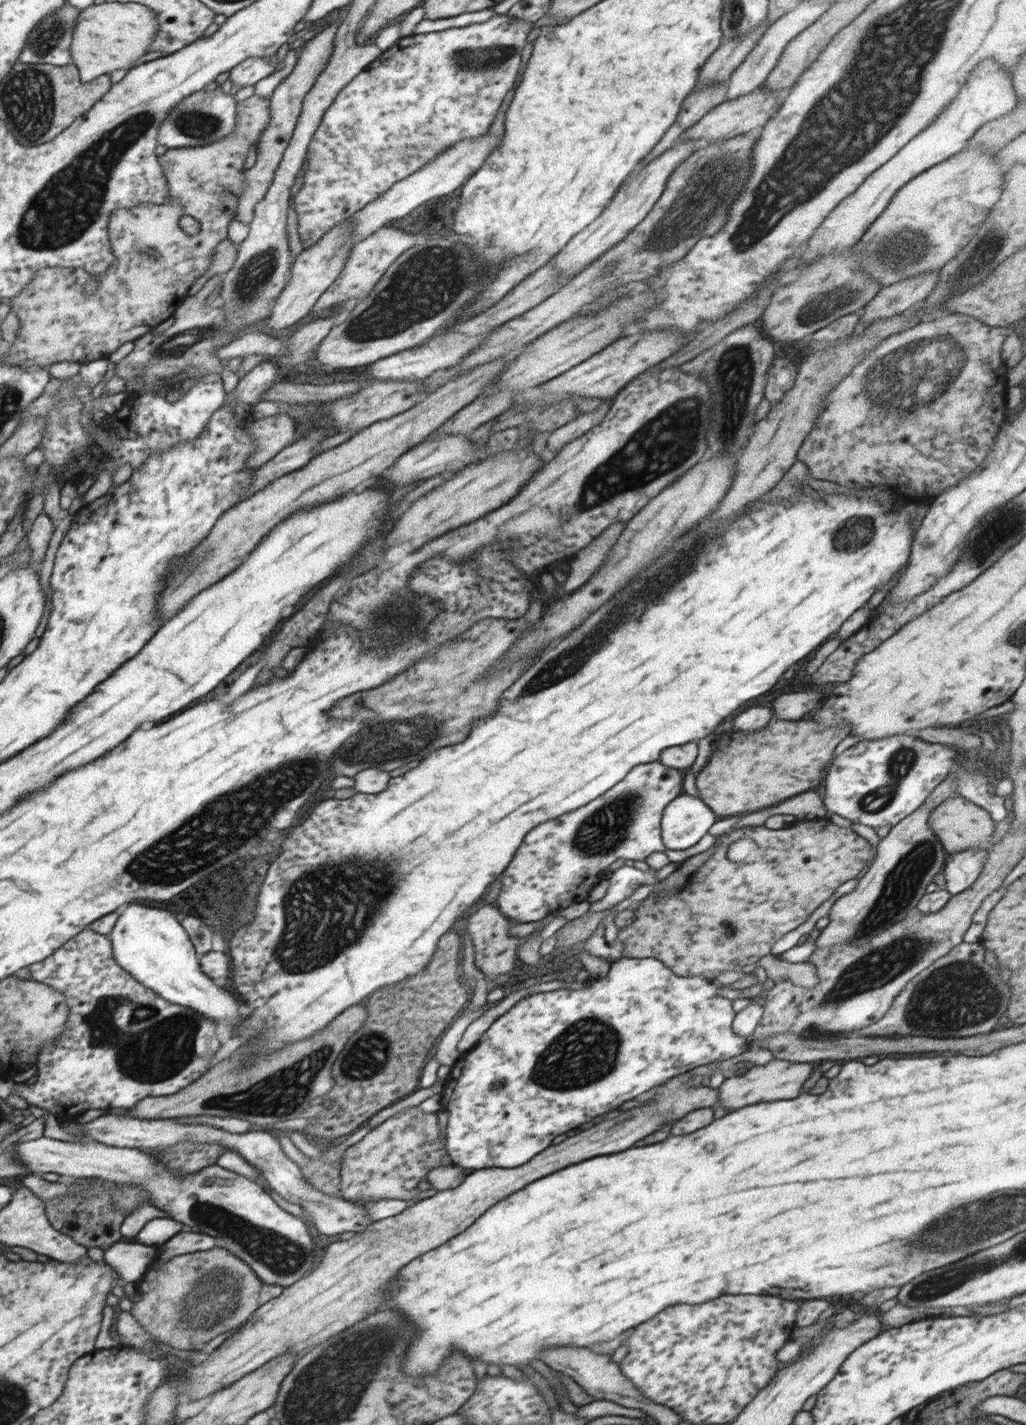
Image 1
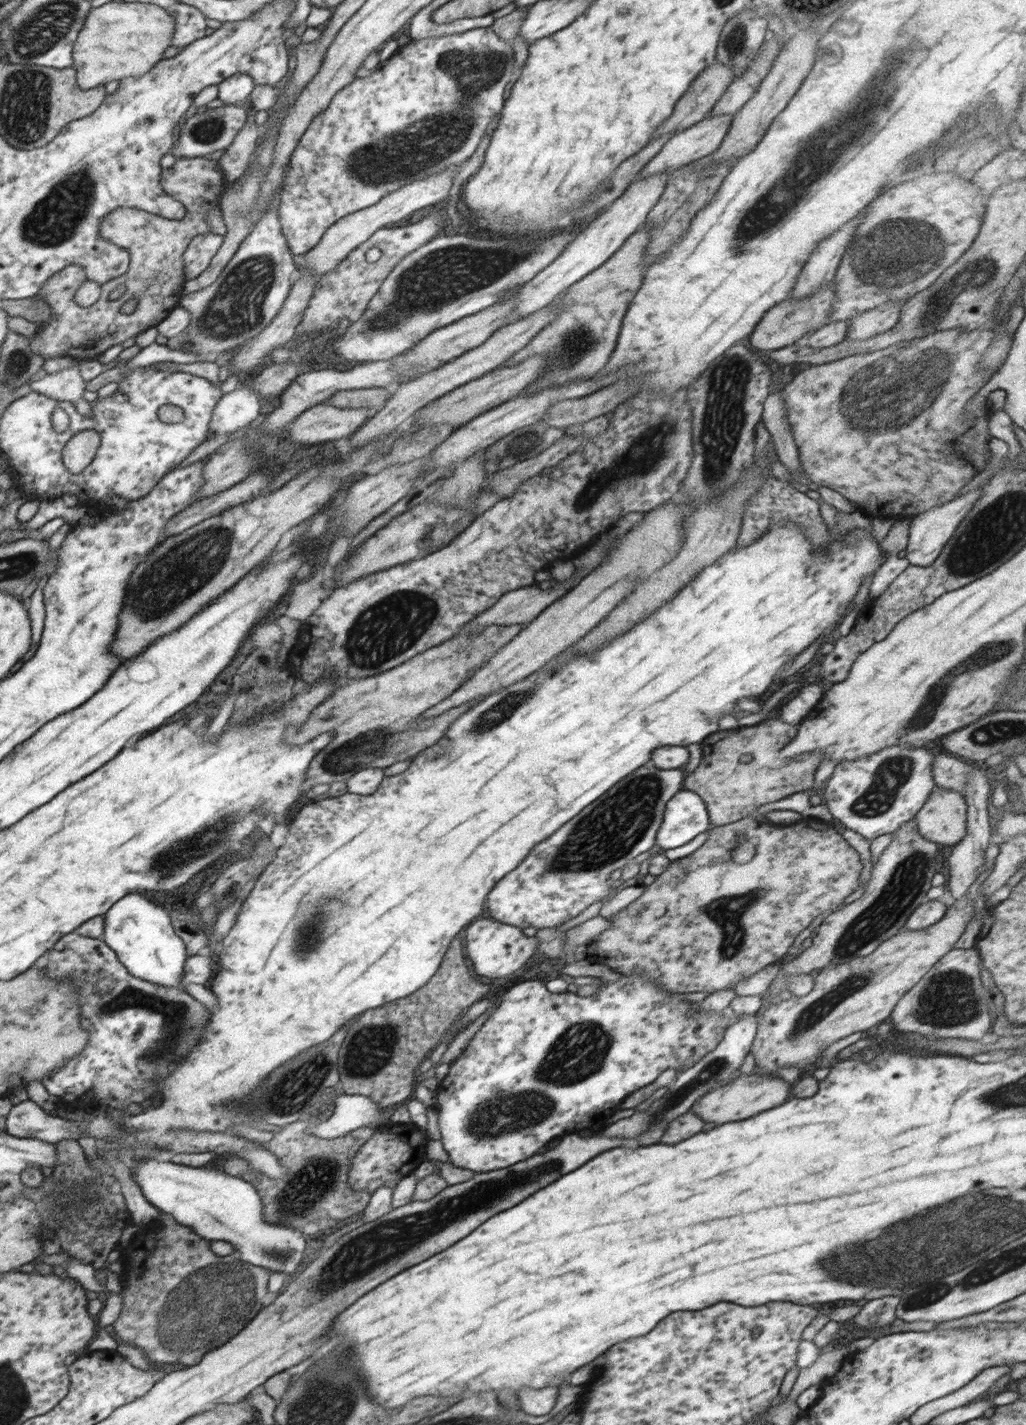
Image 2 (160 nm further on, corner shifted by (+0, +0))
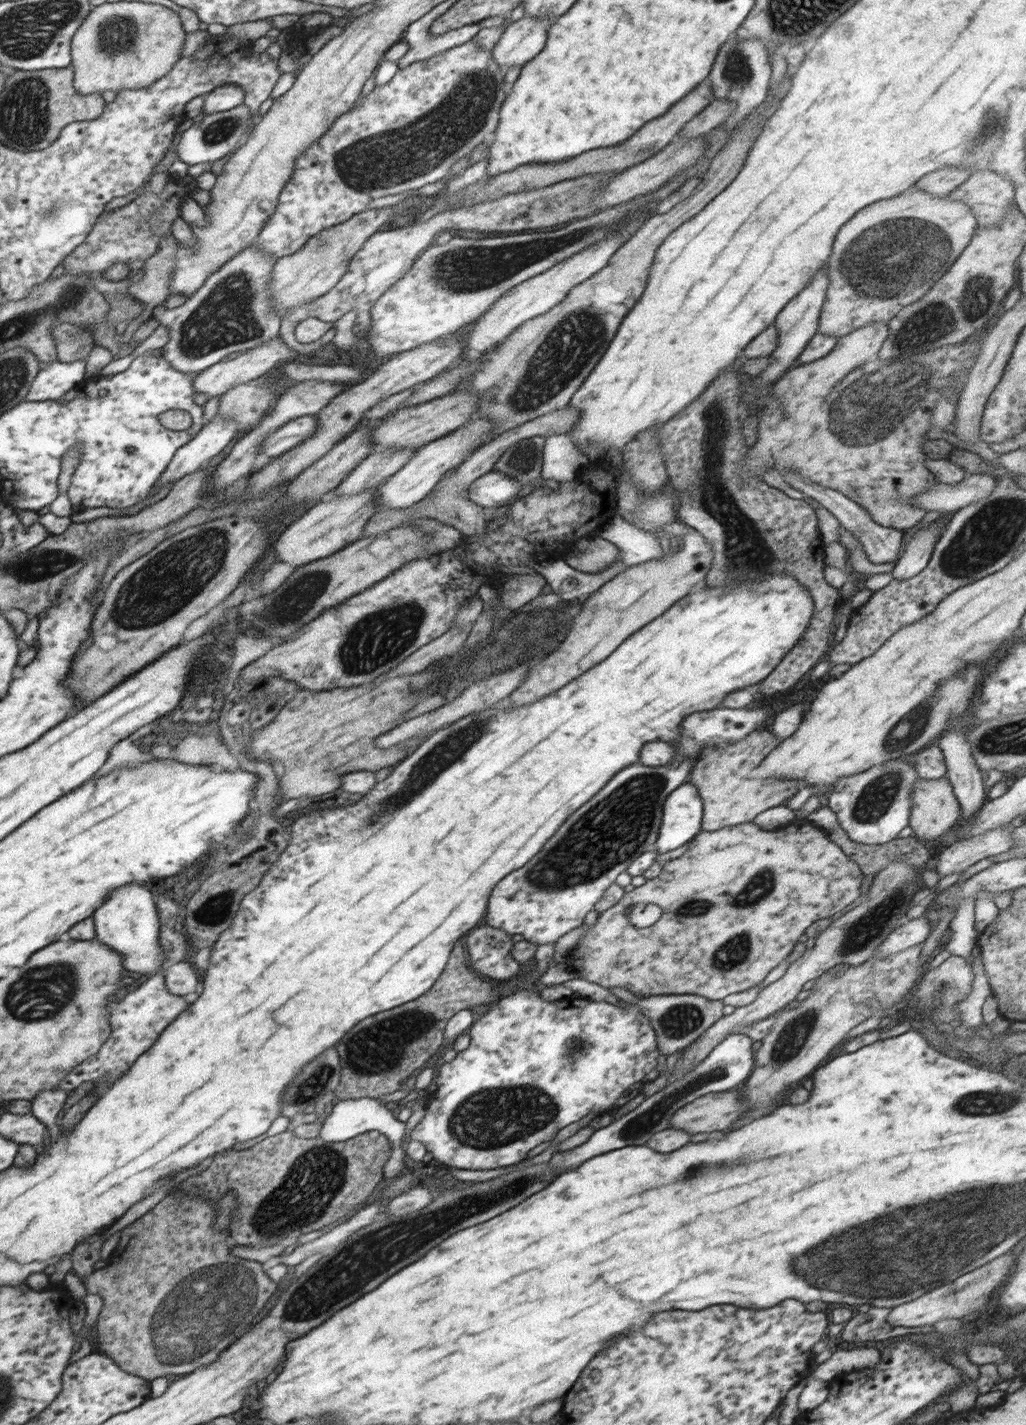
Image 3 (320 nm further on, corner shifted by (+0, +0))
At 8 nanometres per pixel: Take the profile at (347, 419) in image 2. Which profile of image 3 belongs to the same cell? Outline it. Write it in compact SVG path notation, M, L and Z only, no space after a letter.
M317 415L296 418L283 424L276 432L262 439L258 462L267 461L288 452L314 434Z

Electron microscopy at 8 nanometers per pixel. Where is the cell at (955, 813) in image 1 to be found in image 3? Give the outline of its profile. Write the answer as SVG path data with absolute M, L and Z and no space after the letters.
M947 778L918 779L911 790L909 825L920 840L946 834L960 818L961 806Z

